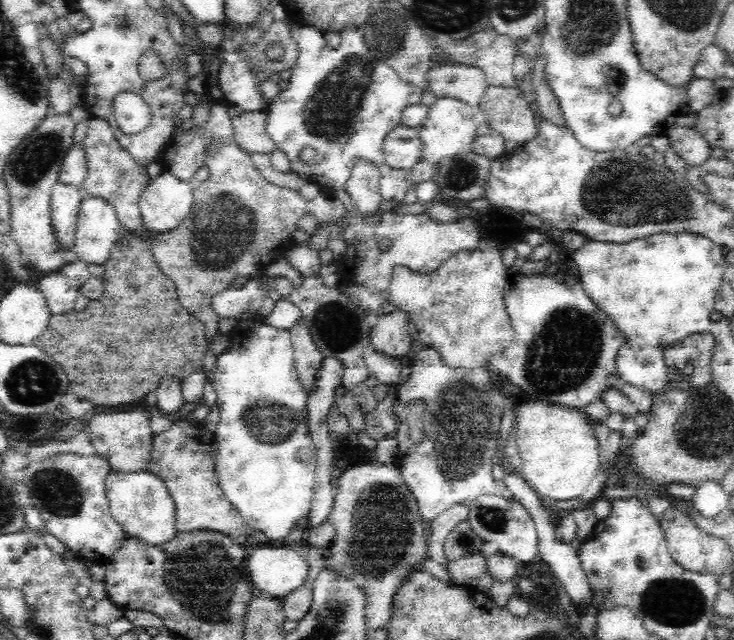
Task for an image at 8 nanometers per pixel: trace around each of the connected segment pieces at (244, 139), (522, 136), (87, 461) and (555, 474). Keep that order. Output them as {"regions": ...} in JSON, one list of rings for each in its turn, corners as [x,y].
{"regions":[[[[266,108],[244,112],[242,116],[234,118],[238,144],[252,154],[272,154],[278,150],[276,140],[268,134],[268,112]]],[[[502,86],[488,88],[478,110],[486,114],[486,124],[500,136],[504,136],[508,142],[524,146],[524,142],[532,142],[532,138],[536,138],[536,134],[540,132],[540,118],[530,110],[530,102],[518,88],[502,88]]],[[[52,454],[46,460],[32,460],[24,470],[22,484],[32,496],[32,504],[40,510],[46,530],[64,542],[74,554],[84,556],[98,566],[108,566],[112,556],[124,546],[128,534],[112,518],[108,504],[106,480],[112,474],[110,464],[100,456]]],[[[546,402],[516,406],[516,444],[522,458],[520,478],[546,502],[568,502],[582,498],[600,470],[600,444],[592,420],[582,418],[580,410],[562,408]]]]}

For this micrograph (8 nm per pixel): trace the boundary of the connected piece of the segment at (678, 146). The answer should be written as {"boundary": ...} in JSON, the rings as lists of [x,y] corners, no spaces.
{"boundary":[[[668,124],[664,130],[664,136],[668,136],[672,150],[690,166],[700,166],[704,164],[706,158],[710,158],[712,146],[704,140],[704,136],[690,126],[678,126],[678,124]]]}

